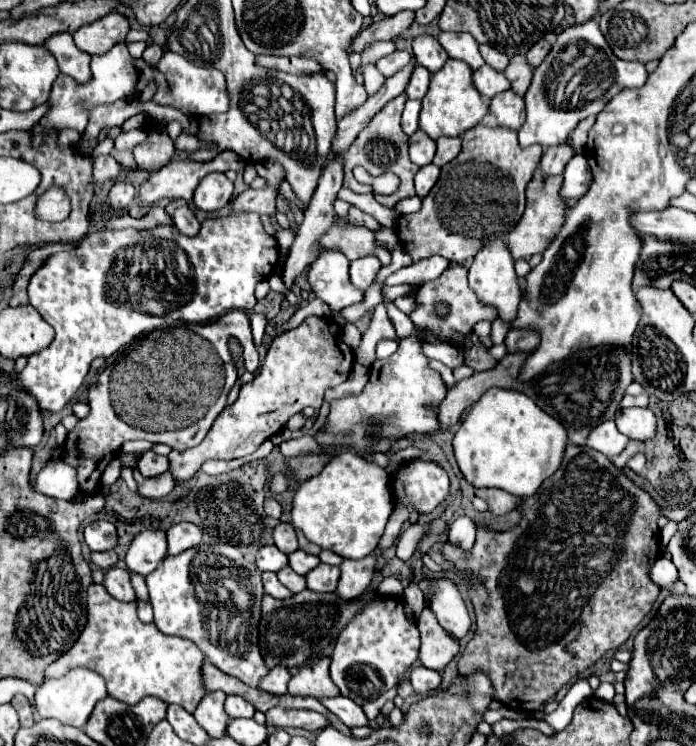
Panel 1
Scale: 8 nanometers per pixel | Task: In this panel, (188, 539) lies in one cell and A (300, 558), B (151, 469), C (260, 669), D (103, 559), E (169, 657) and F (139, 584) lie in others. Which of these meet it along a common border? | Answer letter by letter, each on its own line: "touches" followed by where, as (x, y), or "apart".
A: apart
B: apart
C: touches (185, 550)
D: apart
E: apart
F: apart

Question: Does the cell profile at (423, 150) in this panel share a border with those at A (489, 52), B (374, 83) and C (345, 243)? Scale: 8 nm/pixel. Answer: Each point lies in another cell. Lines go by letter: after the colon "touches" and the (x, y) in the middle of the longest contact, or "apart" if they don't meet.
A: apart
B: apart
C: apart

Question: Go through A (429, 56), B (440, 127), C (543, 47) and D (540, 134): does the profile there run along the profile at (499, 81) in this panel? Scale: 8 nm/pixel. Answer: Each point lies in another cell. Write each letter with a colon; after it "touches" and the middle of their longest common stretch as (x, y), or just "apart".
A: apart
B: touches (477, 88)
C: apart
D: apart

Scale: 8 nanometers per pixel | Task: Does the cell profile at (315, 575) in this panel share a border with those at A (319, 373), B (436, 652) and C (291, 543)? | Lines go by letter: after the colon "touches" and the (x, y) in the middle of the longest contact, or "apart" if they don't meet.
A: apart
B: apart
C: apart

